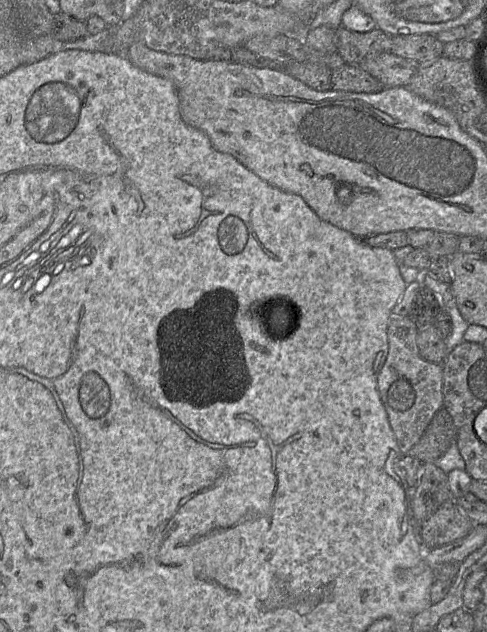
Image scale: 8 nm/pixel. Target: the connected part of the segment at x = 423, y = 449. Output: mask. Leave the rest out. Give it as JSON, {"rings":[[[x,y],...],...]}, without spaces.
{"rings":[[[441,408],[433,417],[421,439],[408,452],[422,463],[434,463],[456,439],[456,427],[451,415]]]}

